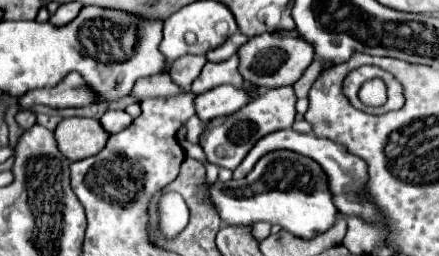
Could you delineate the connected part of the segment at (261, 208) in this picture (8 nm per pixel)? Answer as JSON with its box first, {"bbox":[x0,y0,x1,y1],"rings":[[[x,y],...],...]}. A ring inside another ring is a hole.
{"bbox":[209,150,339,240],"rings":[[[291,150],[267,152],[243,180],[213,184],[209,186],[209,194],[221,220],[229,226],[247,226],[263,220],[269,224],[279,224],[293,236],[303,236],[307,240],[331,230],[335,216],[339,214],[323,168],[315,160]]]}

